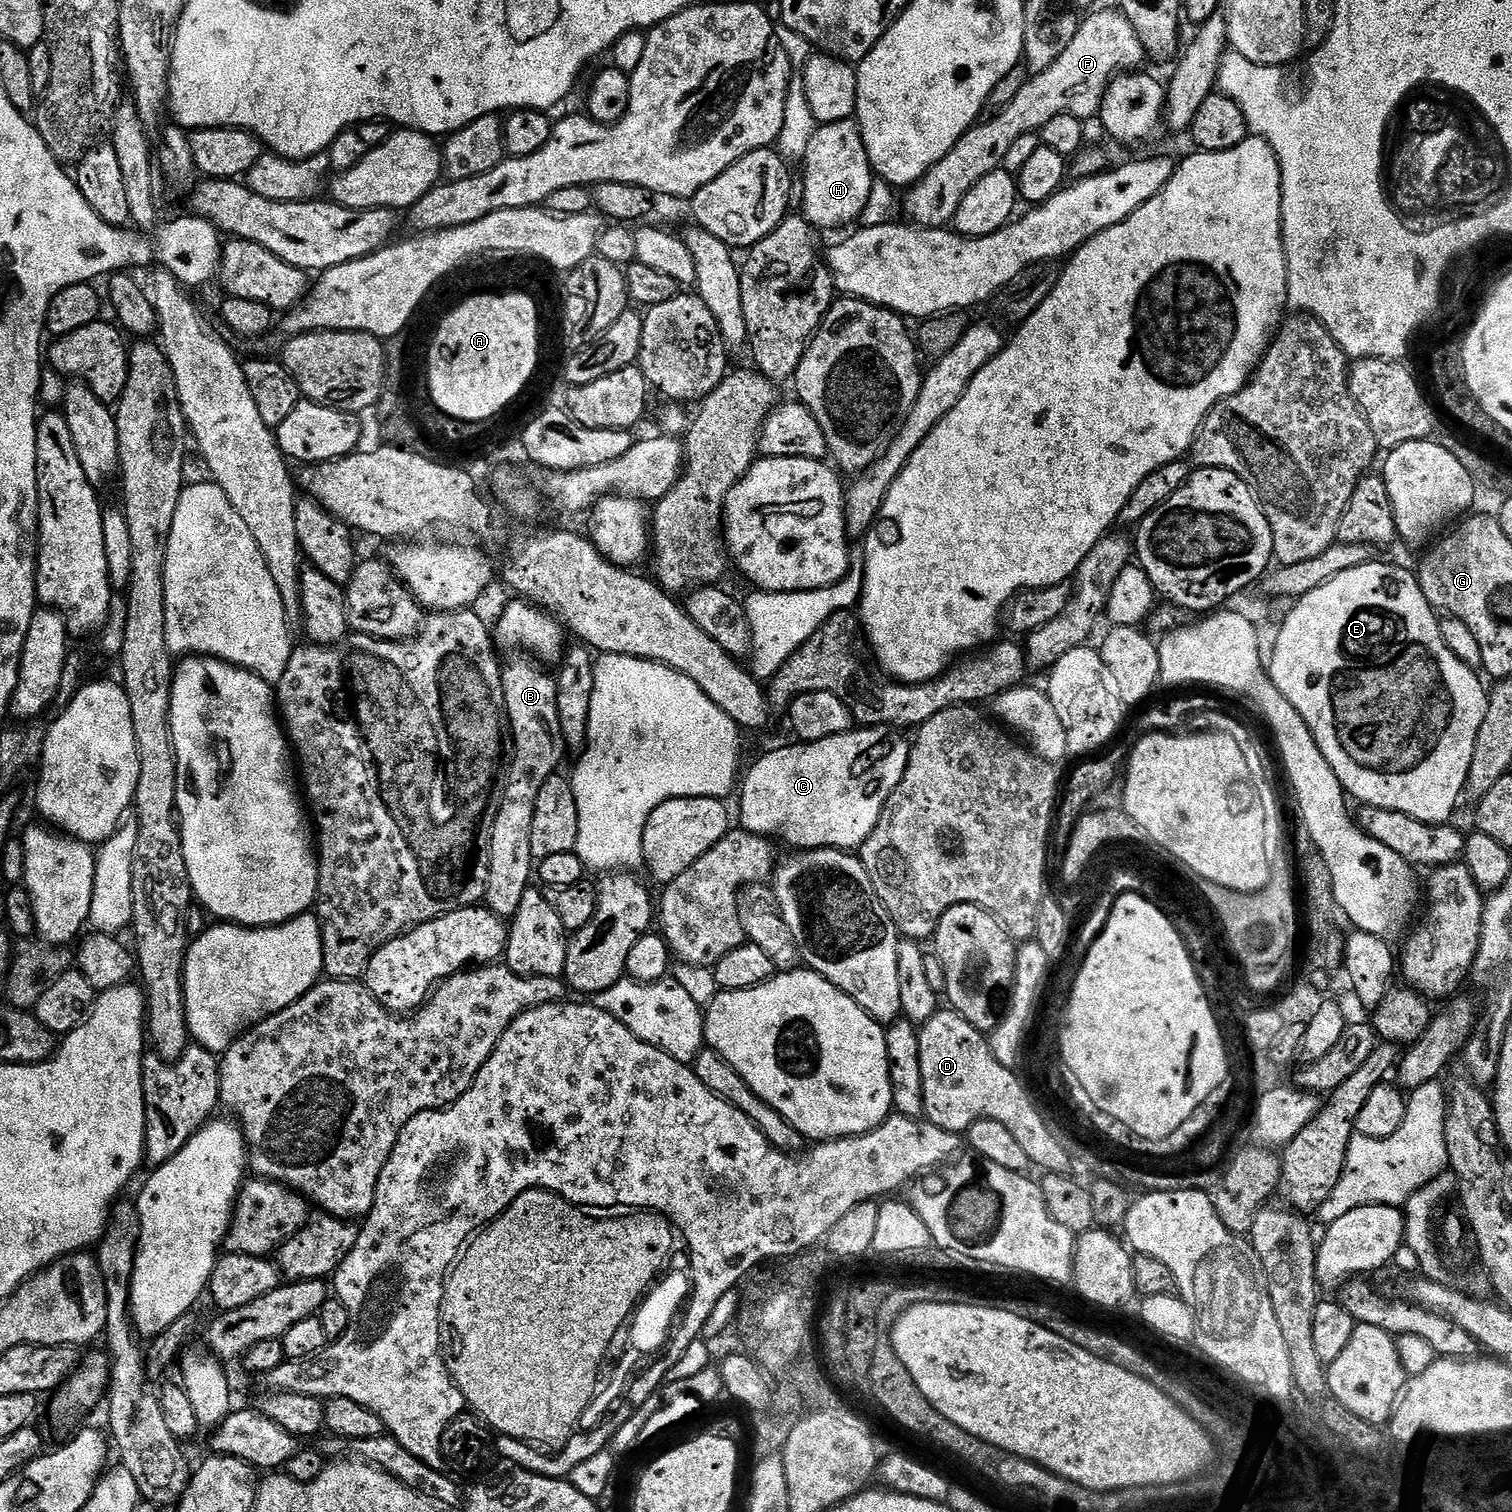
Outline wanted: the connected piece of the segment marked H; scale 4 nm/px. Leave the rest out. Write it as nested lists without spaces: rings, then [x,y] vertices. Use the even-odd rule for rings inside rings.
[[[855,119],[817,125],[809,145],[806,146],[802,167],[802,214],[813,227],[820,230],[838,228],[859,219],[870,198],[876,176],[866,153],[865,142],[862,141],[860,125]]]

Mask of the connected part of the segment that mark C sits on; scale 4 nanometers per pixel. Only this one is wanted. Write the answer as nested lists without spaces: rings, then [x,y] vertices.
[[[882,727],[854,728],[842,735],[820,739],[816,743],[800,742],[778,748],[764,755],[740,784],[741,829],[756,836],[782,838],[793,849],[859,849],[877,825],[885,802],[897,788],[909,762],[911,745],[899,729]]]

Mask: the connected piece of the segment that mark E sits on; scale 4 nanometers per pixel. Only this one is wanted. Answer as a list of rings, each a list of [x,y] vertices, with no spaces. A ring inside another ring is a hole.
[[[1379,562],[1354,566],[1354,570],[1346,570],[1346,574],[1338,574],[1338,578],[1330,578],[1330,582],[1318,586],[1318,590],[1310,590],[1310,594],[1299,597],[1294,610],[1284,617],[1279,628],[1276,645],[1272,648],[1272,660],[1270,656],[1270,663],[1267,665],[1268,675],[1272,678],[1272,684],[1278,686],[1282,694],[1286,694],[1290,706],[1298,710],[1302,722],[1306,722],[1306,726],[1310,728],[1310,734],[1314,734],[1314,742],[1318,742],[1322,758],[1326,758],[1334,774],[1338,774],[1338,782],[1344,787],[1345,793],[1353,801],[1361,800],[1359,803],[1369,808],[1401,812],[1427,824],[1449,823],[1453,819],[1452,811],[1455,810],[1456,803],[1464,796],[1464,783],[1470,774],[1470,762],[1474,758],[1474,741],[1478,738],[1482,718],[1486,718],[1490,692],[1487,687],[1484,689],[1483,682],[1476,677],[1479,676],[1477,669],[1454,658],[1446,642],[1442,642],[1440,620],[1426,594],[1422,594],[1417,573],[1407,572],[1396,564]]]

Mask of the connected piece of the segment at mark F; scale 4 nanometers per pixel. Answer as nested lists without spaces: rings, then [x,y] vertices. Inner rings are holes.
[[[1119,10],[1098,11],[1081,19],[1078,34],[1074,34],[1070,46],[1066,46],[1066,51],[1054,66],[1050,66],[1050,70],[1042,70],[1042,74],[1029,78],[1022,90],[1018,90],[1018,98],[1014,98],[1006,110],[989,115],[988,121],[985,119],[969,128],[942,162],[935,164],[918,183],[903,193],[902,212],[904,208],[906,215],[913,216],[908,218],[921,228],[951,225],[962,198],[966,198],[966,194],[970,194],[972,187],[986,178],[986,174],[1003,165],[1006,150],[1010,150],[1017,138],[1022,138],[1022,134],[1039,133],[1040,128],[1057,114],[1069,112],[1080,120],[1097,115],[1112,78],[1139,69],[1140,63],[1145,63],[1142,42],[1138,42],[1138,34],[1134,34],[1134,26],[1130,26],[1124,13]]]

